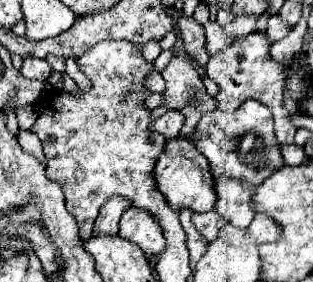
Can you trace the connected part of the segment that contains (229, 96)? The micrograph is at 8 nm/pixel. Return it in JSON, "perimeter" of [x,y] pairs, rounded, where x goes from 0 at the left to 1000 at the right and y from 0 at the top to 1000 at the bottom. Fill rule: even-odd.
{"perimeter":[[[805,117],[780,145],[760,145],[735,160],[728,174],[703,181],[690,202],[677,202],[658,230],[665,273],[696,301],[690,337],[690,387],[703,394],[748,394],[767,379],[786,351],[818,351],[843,365],[882,429],[882,493],[895,514],[920,514],[939,493],[946,450],[927,436],[927,401],[901,379],[901,323],[907,323],[907,252],[901,223],[869,216],[863,202],[863,152],[850,124]]]}

